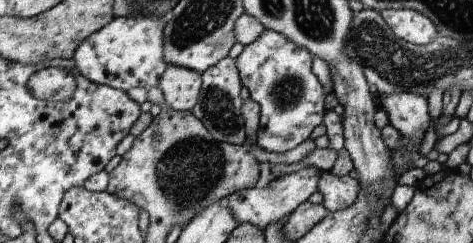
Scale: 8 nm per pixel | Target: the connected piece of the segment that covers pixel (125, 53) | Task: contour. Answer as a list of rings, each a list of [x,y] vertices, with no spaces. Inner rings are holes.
[[[116,17],[111,24],[87,37],[79,45],[73,60],[75,67],[89,81],[122,90],[159,86],[169,68],[165,59],[165,28],[167,18]]]

